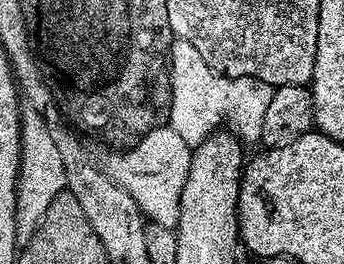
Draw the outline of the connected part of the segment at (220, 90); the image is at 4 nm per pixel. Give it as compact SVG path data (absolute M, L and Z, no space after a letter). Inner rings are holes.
M182 40L171 43L171 116L169 125L185 140L189 147L202 144L210 134L216 133L226 122L231 122L230 133L240 142L258 143L261 139L261 124L265 124L265 112L273 101L276 87L256 78L226 78L211 70L193 48Z

